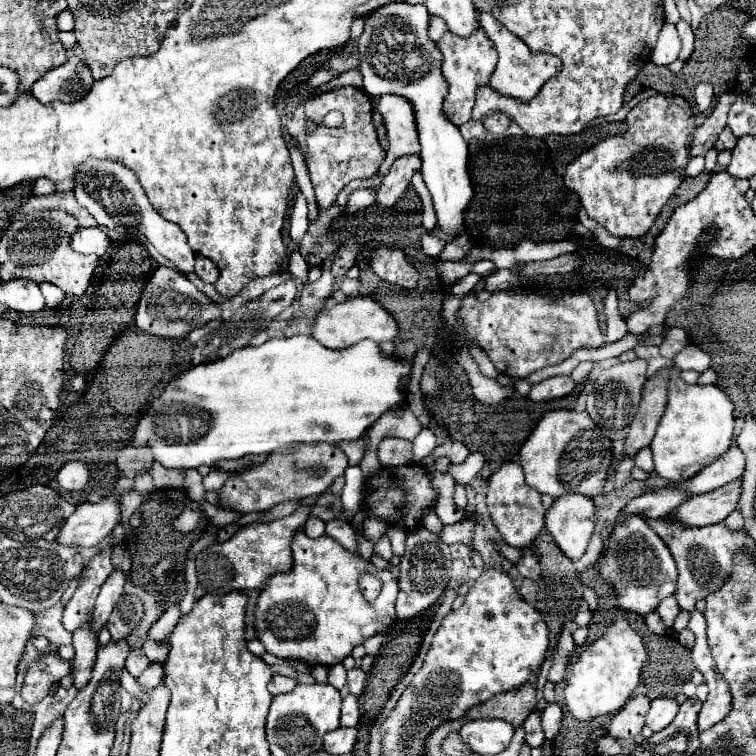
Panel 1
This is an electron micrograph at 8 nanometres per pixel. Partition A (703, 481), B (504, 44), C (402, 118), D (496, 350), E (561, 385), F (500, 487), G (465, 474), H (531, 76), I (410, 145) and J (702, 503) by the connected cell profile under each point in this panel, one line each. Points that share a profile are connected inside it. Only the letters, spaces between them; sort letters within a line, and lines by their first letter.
A
B H
C I
D
E
F
G
J

